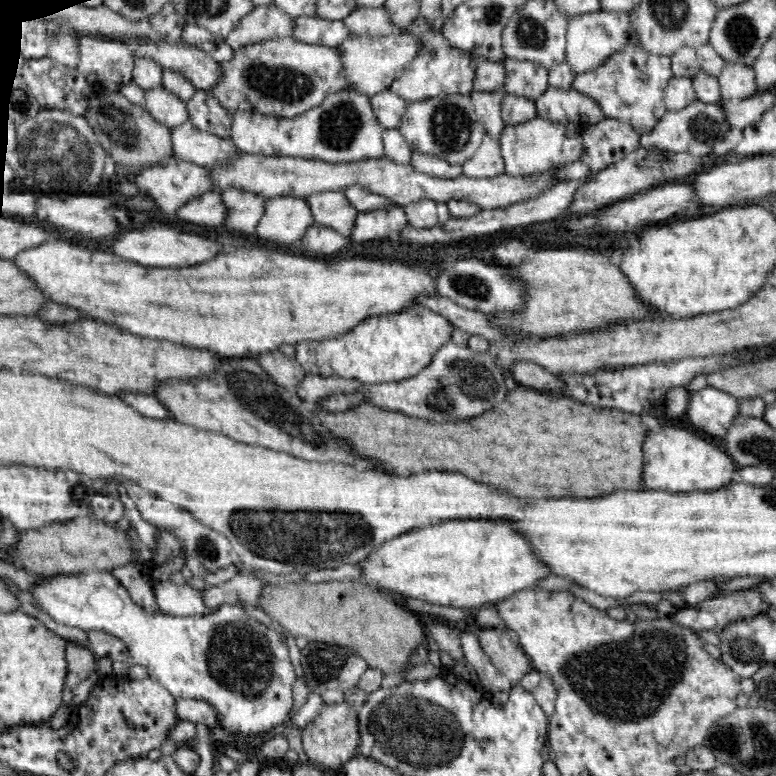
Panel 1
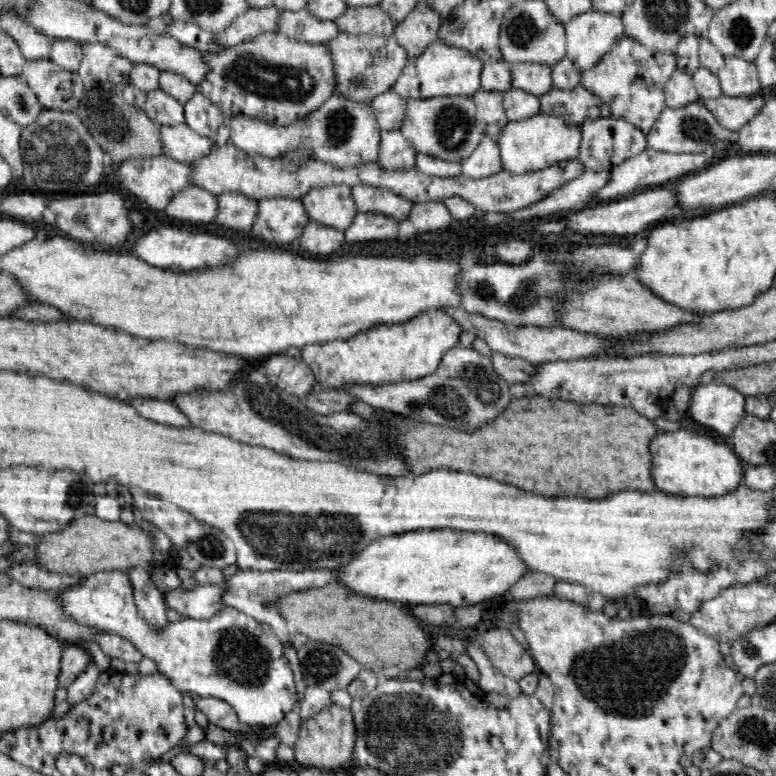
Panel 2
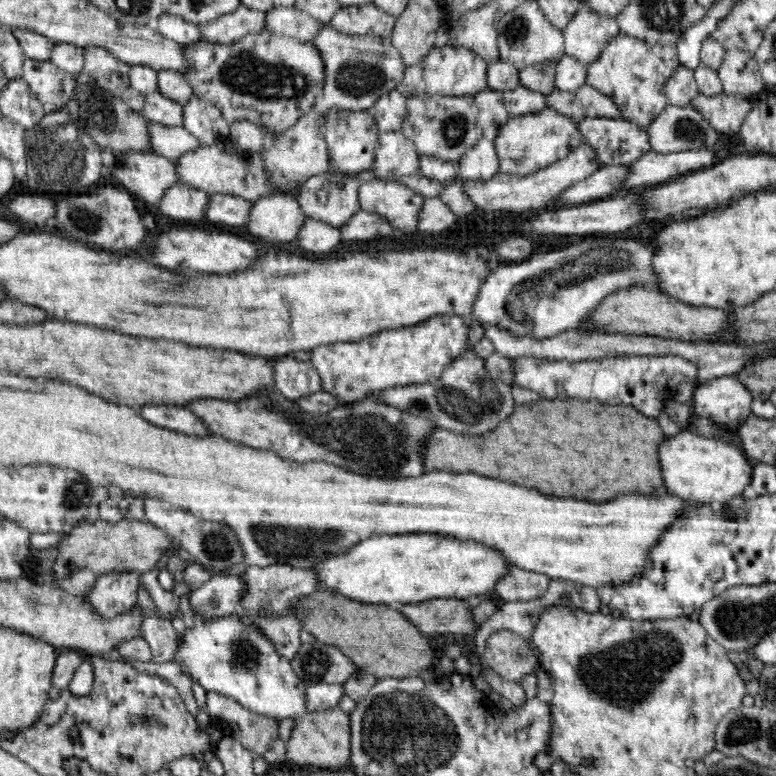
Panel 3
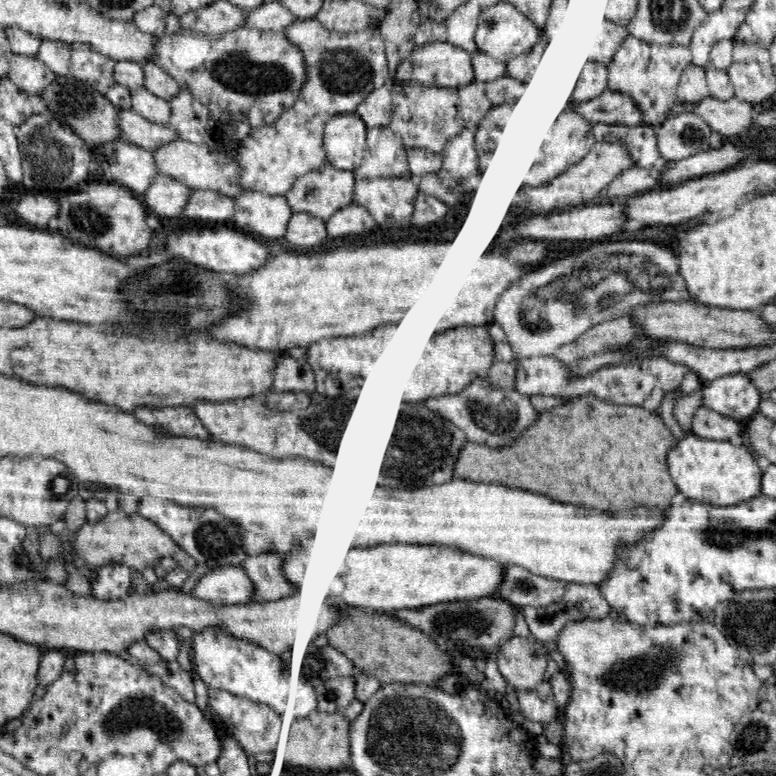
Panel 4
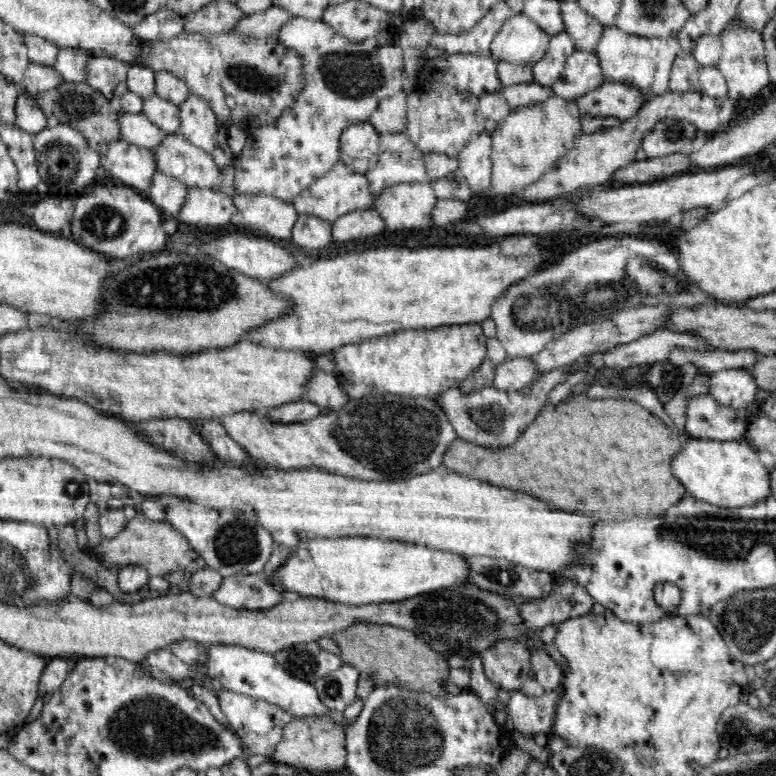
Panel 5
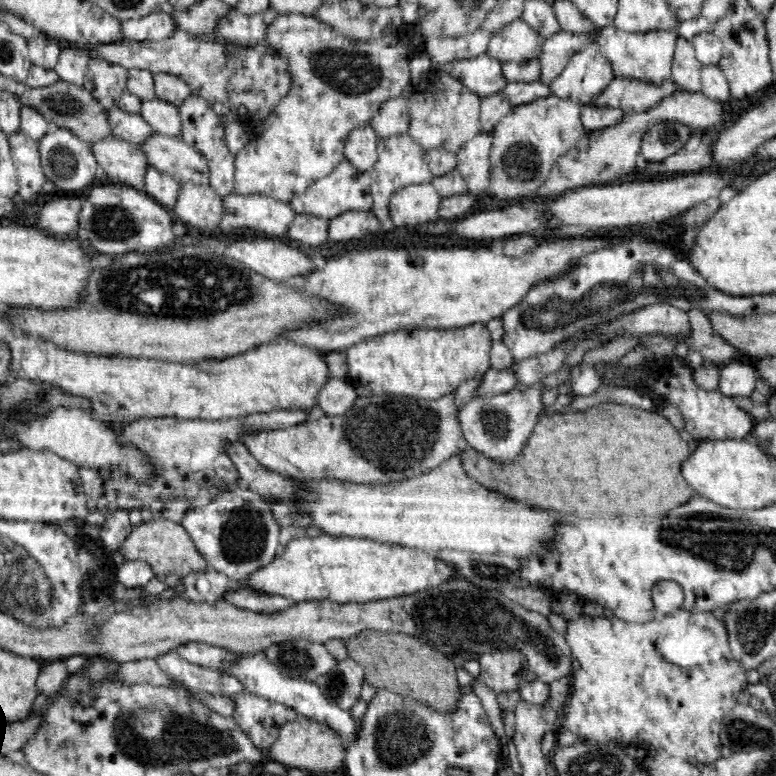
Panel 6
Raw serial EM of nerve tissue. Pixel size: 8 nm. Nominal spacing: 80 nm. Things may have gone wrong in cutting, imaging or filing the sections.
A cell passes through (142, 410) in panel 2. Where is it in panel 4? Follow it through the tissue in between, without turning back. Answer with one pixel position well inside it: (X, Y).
(183, 422)

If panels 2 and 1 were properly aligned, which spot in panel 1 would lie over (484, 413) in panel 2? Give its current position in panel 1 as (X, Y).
(484, 413)

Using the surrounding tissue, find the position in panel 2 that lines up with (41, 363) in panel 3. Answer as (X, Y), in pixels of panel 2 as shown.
(41, 363)

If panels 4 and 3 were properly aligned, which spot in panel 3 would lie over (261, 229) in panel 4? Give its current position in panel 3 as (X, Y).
(269, 232)

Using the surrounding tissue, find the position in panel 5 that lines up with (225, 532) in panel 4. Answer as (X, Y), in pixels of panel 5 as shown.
(239, 538)

